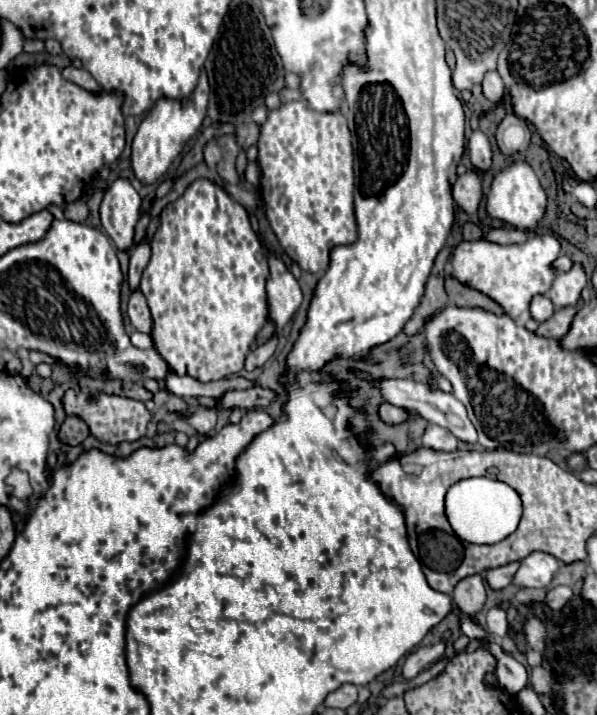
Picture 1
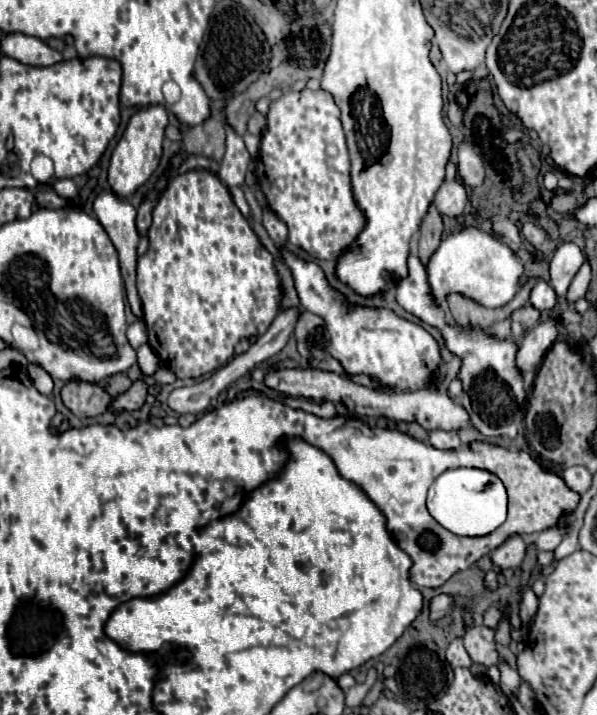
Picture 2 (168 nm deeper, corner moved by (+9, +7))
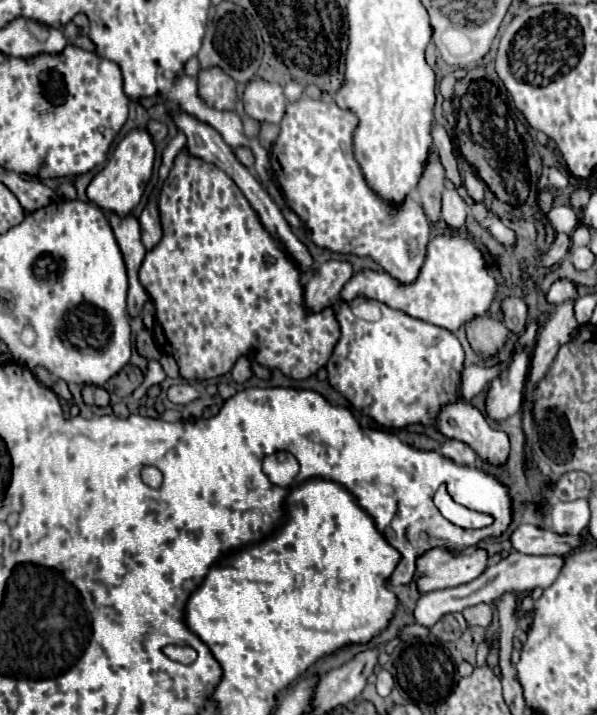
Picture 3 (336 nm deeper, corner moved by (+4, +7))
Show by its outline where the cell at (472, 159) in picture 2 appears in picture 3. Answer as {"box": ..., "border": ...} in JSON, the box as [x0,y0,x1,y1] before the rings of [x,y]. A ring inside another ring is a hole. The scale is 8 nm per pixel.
{"box":[464,172,486,202],"border":[[[466,172],[466,176],[464,176],[464,186],[466,186],[468,194],[470,194],[476,202],[482,202],[486,184],[480,180],[480,176],[478,176],[476,172]]]}

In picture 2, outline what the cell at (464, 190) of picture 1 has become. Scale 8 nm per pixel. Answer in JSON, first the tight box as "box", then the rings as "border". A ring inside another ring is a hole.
{"box":[435,180,467,216],"border":[[[457,180],[443,182],[435,194],[435,206],[445,216],[461,216],[463,208],[467,204],[467,192],[465,186]]]}

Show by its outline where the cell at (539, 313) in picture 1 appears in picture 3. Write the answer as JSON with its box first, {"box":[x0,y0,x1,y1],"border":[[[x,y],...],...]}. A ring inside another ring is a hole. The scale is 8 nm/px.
{"box":[546,278,576,304],"border":[[[562,278],[562,280],[556,280],[550,290],[546,292],[546,300],[550,304],[562,304],[564,300],[570,300],[576,296],[576,288],[574,288],[574,282]]]}

